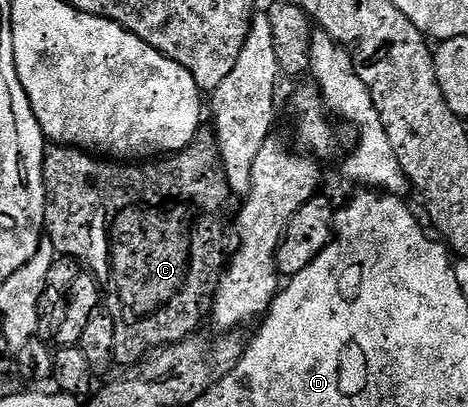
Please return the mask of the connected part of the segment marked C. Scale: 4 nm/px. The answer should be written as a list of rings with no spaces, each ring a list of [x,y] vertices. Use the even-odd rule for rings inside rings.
[[[198,140],[183,148],[172,156],[162,157],[160,160],[149,160],[144,164],[129,164],[124,170],[124,165],[113,160],[100,162],[100,157],[76,148],[60,144],[53,144],[46,149],[43,160],[43,176],[45,177],[45,229],[44,233],[53,242],[53,249],[58,255],[66,258],[83,260],[93,269],[95,277],[101,281],[105,289],[103,294],[104,309],[113,318],[115,340],[113,348],[113,361],[118,367],[128,368],[136,366],[142,361],[143,356],[158,348],[174,346],[176,342],[183,342],[186,338],[194,337],[198,332],[197,325],[206,321],[213,304],[213,295],[217,292],[217,283],[227,265],[227,254],[221,251],[221,237],[225,234],[225,205],[231,199],[229,183],[225,181],[225,173],[221,167],[221,159],[217,157],[217,147],[212,141]]]

